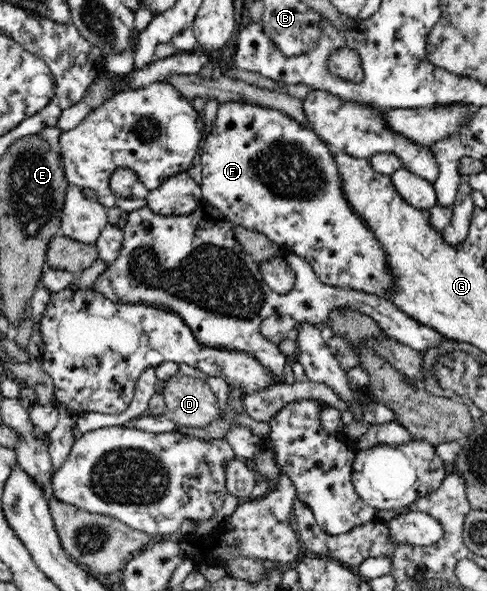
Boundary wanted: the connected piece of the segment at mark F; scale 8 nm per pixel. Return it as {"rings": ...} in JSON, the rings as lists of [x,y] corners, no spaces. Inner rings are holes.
{"rings":[[[228,101],[219,104],[216,120],[214,120],[210,134],[206,135],[206,141],[201,151],[203,170],[202,181],[199,186],[201,187],[202,196],[210,205],[220,210],[220,213],[224,214],[230,222],[251,231],[264,233],[272,242],[290,247],[292,253],[308,262],[316,273],[316,276],[328,286],[339,286],[346,290],[359,290],[360,292],[375,294],[378,298],[390,301],[390,296],[392,296],[392,291],[390,290],[396,284],[396,279],[392,277],[392,273],[388,273],[388,263],[386,263],[387,259],[384,248],[381,247],[376,235],[374,235],[374,231],[364,221],[360,220],[360,217],[356,215],[356,211],[348,203],[348,199],[344,197],[341,177],[336,166],[336,161],[334,161],[334,151],[331,151],[329,146],[311,128],[299,124],[296,120],[280,112],[280,110],[252,105],[252,103]]]}

